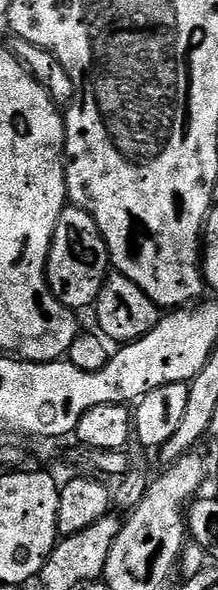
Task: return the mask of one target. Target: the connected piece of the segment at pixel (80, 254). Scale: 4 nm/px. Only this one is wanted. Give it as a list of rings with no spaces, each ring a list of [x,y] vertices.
[[[67,206],[55,222],[55,230],[49,247],[49,257],[45,267],[49,293],[68,308],[74,310],[80,310],[80,308],[92,309],[99,298],[99,290],[103,290],[105,277],[109,275],[110,271],[111,261],[107,250],[107,242],[103,238],[103,234],[99,234],[99,226],[95,222],[95,218],[91,218],[91,214],[87,214],[87,210]]]

